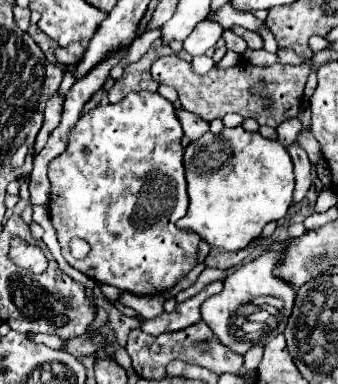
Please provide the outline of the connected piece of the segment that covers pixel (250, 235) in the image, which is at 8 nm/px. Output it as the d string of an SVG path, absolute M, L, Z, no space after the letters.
M225 128L221 134L207 132L199 140L191 142L185 150L185 174L187 174L187 192L189 192L189 208L187 214L177 220L179 228L193 230L201 236L209 246L217 246L229 252L243 250L251 244L251 240L259 238L263 226L273 220L281 220L291 204L291 194L295 186L293 178L293 162L281 142L273 142L263 138L259 132L245 132L239 128Z

